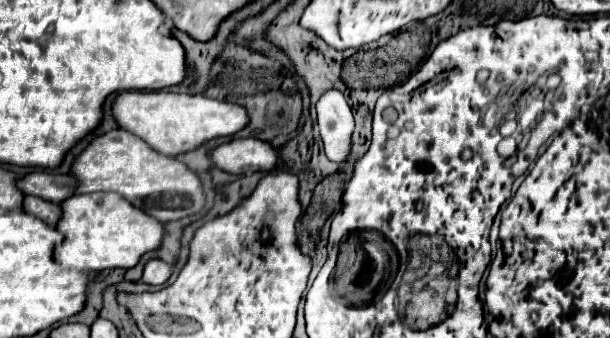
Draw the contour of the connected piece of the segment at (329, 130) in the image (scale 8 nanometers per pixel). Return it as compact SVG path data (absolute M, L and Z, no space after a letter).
M336 88L326 90L318 102L318 126L324 140L326 156L334 162L348 160L350 152L350 108Z

